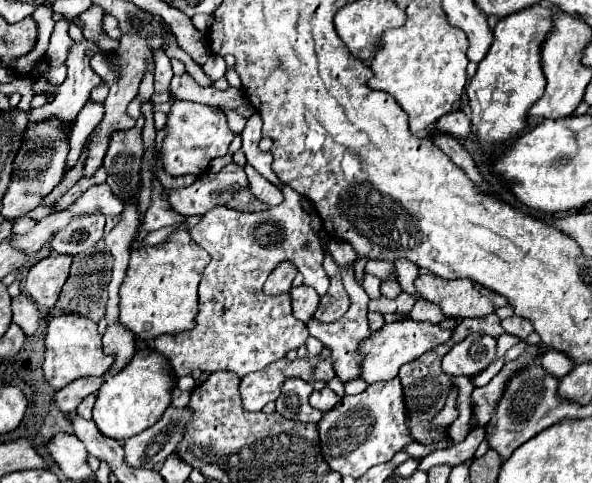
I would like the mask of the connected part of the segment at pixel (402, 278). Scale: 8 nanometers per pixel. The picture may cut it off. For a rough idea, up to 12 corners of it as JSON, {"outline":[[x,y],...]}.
{"outline":[[395,259],[395,275],[401,289],[419,295],[413,287],[413,275],[419,265],[409,259]]}

